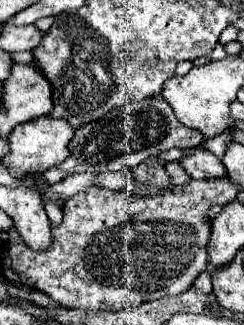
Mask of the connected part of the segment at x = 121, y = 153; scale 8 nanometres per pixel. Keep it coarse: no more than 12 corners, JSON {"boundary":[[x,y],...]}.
{"boundary":[[165,99],[115,107],[75,129],[69,161],[43,177],[129,171],[205,137]]}

